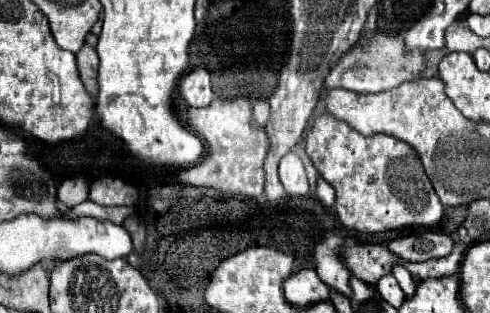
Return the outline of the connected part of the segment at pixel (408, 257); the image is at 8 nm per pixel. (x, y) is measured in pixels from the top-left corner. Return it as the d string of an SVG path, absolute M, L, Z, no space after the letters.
M419 232L391 240L387 246L393 254L405 262L425 262L429 258L443 258L453 250L453 242L447 234L439 232Z

